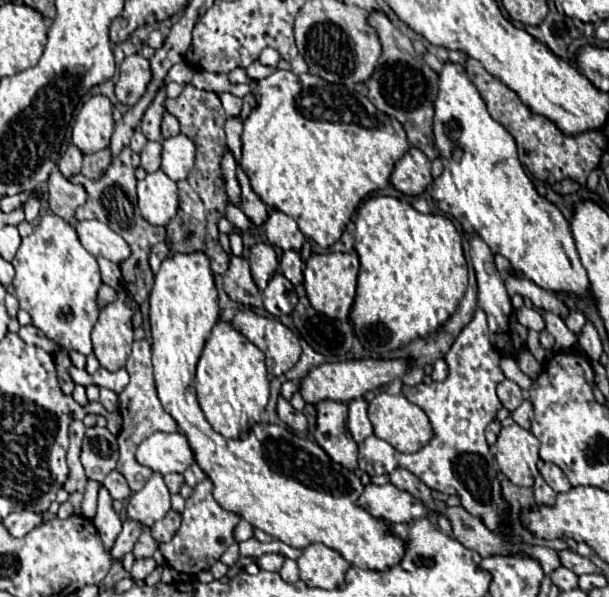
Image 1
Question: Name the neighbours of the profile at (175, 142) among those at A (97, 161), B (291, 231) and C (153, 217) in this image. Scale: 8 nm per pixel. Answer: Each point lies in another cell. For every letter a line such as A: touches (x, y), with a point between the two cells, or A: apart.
A: apart
B: apart
C: touches (168, 176)

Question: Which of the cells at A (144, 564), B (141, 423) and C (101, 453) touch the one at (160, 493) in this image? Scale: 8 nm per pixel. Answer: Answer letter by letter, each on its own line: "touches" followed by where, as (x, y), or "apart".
A: apart
B: touches (143, 484)
C: apart

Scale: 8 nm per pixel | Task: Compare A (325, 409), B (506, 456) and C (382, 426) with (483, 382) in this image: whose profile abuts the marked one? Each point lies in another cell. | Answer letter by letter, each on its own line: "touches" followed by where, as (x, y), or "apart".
A: touches (357, 454)
B: touches (495, 460)
C: touches (429, 423)

